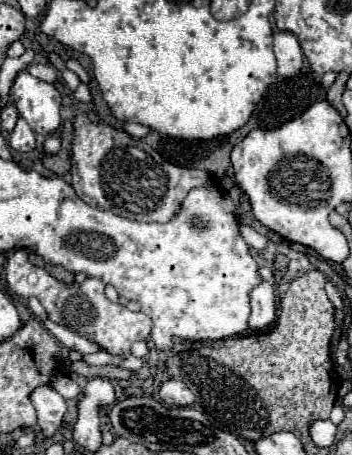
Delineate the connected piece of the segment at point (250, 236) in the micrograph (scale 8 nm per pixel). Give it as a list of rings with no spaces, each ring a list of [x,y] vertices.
[[[240,224],[240,232],[242,232],[242,236],[244,236],[244,240],[248,242],[250,248],[254,248],[254,250],[264,250],[264,248],[266,248],[266,244],[268,244],[266,236],[258,234],[254,228]]]

